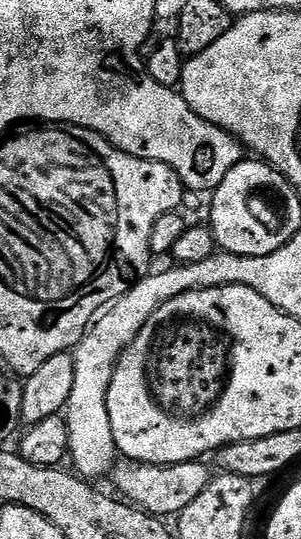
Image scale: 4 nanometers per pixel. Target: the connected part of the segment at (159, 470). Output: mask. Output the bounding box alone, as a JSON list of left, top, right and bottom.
[111,460,213,518]

